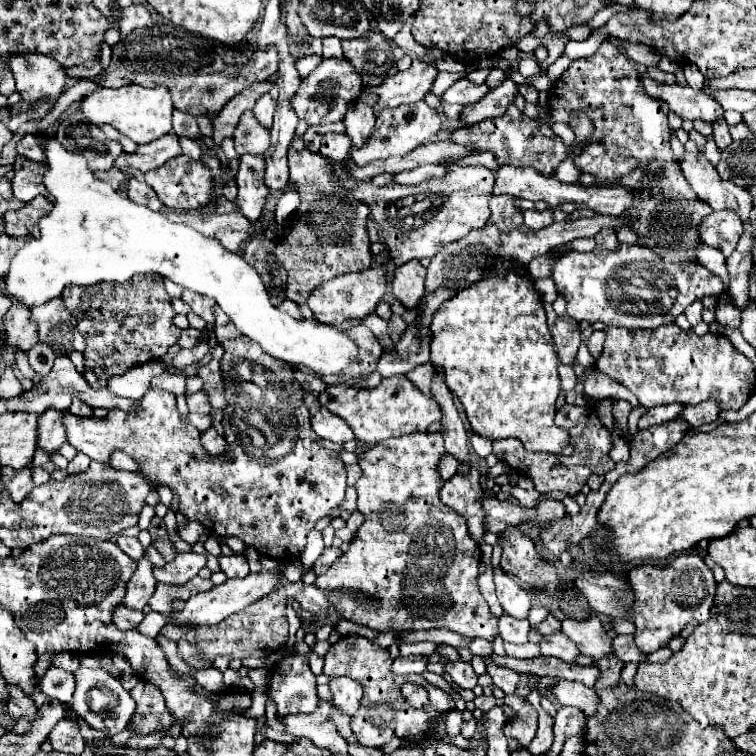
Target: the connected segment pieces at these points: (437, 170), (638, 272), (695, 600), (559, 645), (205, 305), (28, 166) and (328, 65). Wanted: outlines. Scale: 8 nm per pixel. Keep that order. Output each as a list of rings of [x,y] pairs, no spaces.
[[[426,164],[426,166],[418,166],[414,170],[406,170],[406,172],[392,174],[392,180],[396,184],[420,184],[420,182],[430,180],[430,178],[442,178],[444,174],[446,174],[446,168],[444,166]]]
[[[620,244],[618,254],[608,254],[608,250],[600,250],[600,246],[586,254],[572,250],[556,260],[552,280],[566,298],[566,312],[574,320],[604,322],[608,326],[636,330],[654,330],[674,322],[686,306],[704,296],[720,296],[724,288],[716,274],[696,262],[658,266],[654,264],[656,260],[662,258],[654,250],[634,244]]]
[[[680,554],[668,566],[632,568],[626,578],[634,590],[634,640],[644,654],[652,654],[666,646],[674,636],[680,636],[690,618],[700,624],[710,618],[716,596],[716,580],[704,558],[698,554]]]
[[[562,632],[544,636],[538,646],[540,646],[542,656],[556,656],[564,662],[572,662],[578,656],[578,648]]]
[[[184,290],[182,300],[192,308],[194,314],[204,318],[208,324],[214,324],[214,314],[212,314],[214,302],[210,298],[200,298],[200,294],[192,294],[190,290]]]
[[[18,156],[14,162],[14,172],[16,176],[12,180],[12,188],[18,200],[30,202],[34,196],[46,194],[46,188],[42,184],[42,172],[44,172],[42,164]]]
[[[324,58],[300,84],[296,98],[292,98],[292,108],[298,116],[320,116],[320,124],[332,124],[344,118],[348,112],[348,102],[360,94],[362,78],[356,74],[350,62],[340,62],[336,58]]]

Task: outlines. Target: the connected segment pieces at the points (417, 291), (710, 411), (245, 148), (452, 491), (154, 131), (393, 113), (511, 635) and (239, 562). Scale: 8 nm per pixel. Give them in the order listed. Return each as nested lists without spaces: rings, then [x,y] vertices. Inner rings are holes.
[[[406,262],[394,270],[392,278],[392,294],[406,306],[416,308],[424,294],[424,280],[426,280],[426,268],[418,262]]]
[[[700,402],[696,406],[686,406],[684,414],[680,418],[684,418],[686,422],[690,422],[690,426],[700,428],[702,424],[712,424],[718,420],[718,416],[722,414],[722,408],[718,406],[718,402]]]
[[[252,112],[242,114],[240,122],[232,134],[236,152],[242,154],[264,154],[270,146],[270,130],[264,130]]]
[[[460,472],[444,482],[440,500],[454,512],[462,514],[468,522],[468,532],[476,542],[486,534],[486,512],[482,508],[482,488],[478,472]]]
[[[130,84],[122,88],[98,88],[82,100],[82,112],[92,124],[112,124],[118,132],[132,138],[136,144],[150,144],[152,140],[168,134],[172,130],[172,110],[174,102],[166,86],[144,88],[140,84]]]
[[[424,100],[414,102],[414,104],[402,104],[396,108],[386,108],[376,116],[376,124],[374,124],[374,132],[368,138],[368,142],[358,148],[352,150],[352,158],[356,164],[368,164],[376,158],[388,158],[388,156],[404,156],[408,152],[412,152],[414,148],[418,148],[420,144],[430,142],[438,132],[440,132],[442,120],[440,114],[430,108]]]
[[[504,614],[500,618],[500,636],[504,642],[512,642],[512,644],[526,644],[528,642],[528,632],[530,632],[530,624],[528,620],[516,620],[510,614]]]
[[[220,556],[218,560],[220,560],[220,570],[228,578],[244,578],[250,574],[248,562],[244,556]]]

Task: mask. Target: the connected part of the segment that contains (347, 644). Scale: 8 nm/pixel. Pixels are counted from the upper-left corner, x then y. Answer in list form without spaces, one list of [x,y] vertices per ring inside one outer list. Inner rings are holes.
[[[348,634],[342,636],[338,642],[334,642],[326,654],[326,664],[324,664],[324,674],[328,674],[330,678],[334,676],[350,676],[354,680],[358,680],[364,688],[364,698],[360,704],[360,710],[352,716],[352,730],[356,734],[356,738],[362,742],[362,746],[382,746],[388,744],[392,738],[402,738],[408,742],[420,742],[428,738],[430,732],[430,720],[438,718],[440,714],[452,710],[454,698],[450,694],[446,694],[444,690],[440,690],[438,686],[428,684],[422,676],[414,676],[414,678],[406,678],[406,676],[396,676],[390,672],[394,658],[390,656],[388,648],[380,648],[378,644],[374,644],[372,640],[360,636],[360,634]],[[404,680],[420,684],[426,688],[428,692],[428,706],[418,710],[412,708],[404,696],[402,696],[402,684]]]

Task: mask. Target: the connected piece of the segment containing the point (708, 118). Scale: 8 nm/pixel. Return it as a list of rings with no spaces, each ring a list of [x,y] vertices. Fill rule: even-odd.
[[[640,76],[640,82],[644,84],[644,90],[648,96],[664,100],[672,112],[676,112],[680,118],[688,118],[688,120],[704,120],[704,122],[716,122],[718,118],[722,118],[724,110],[720,110],[720,104],[700,92],[700,90],[692,90],[690,86],[678,86],[678,84],[662,84],[656,82],[648,76]]]

